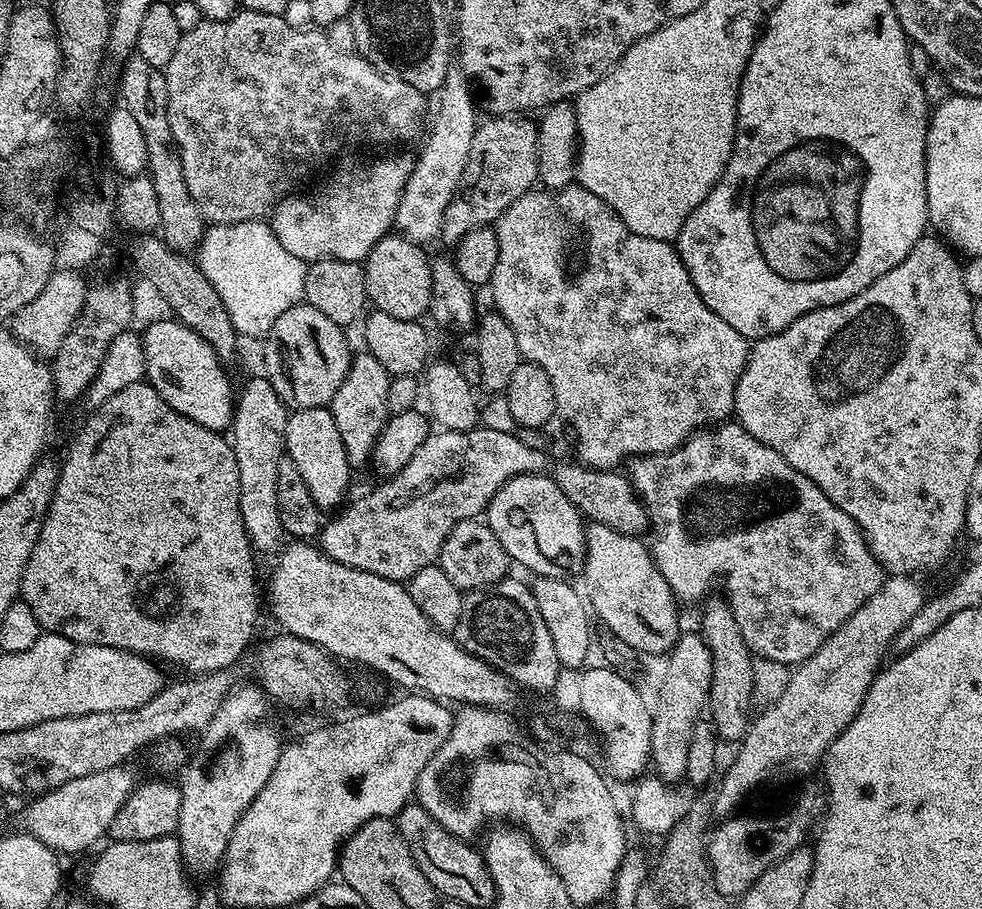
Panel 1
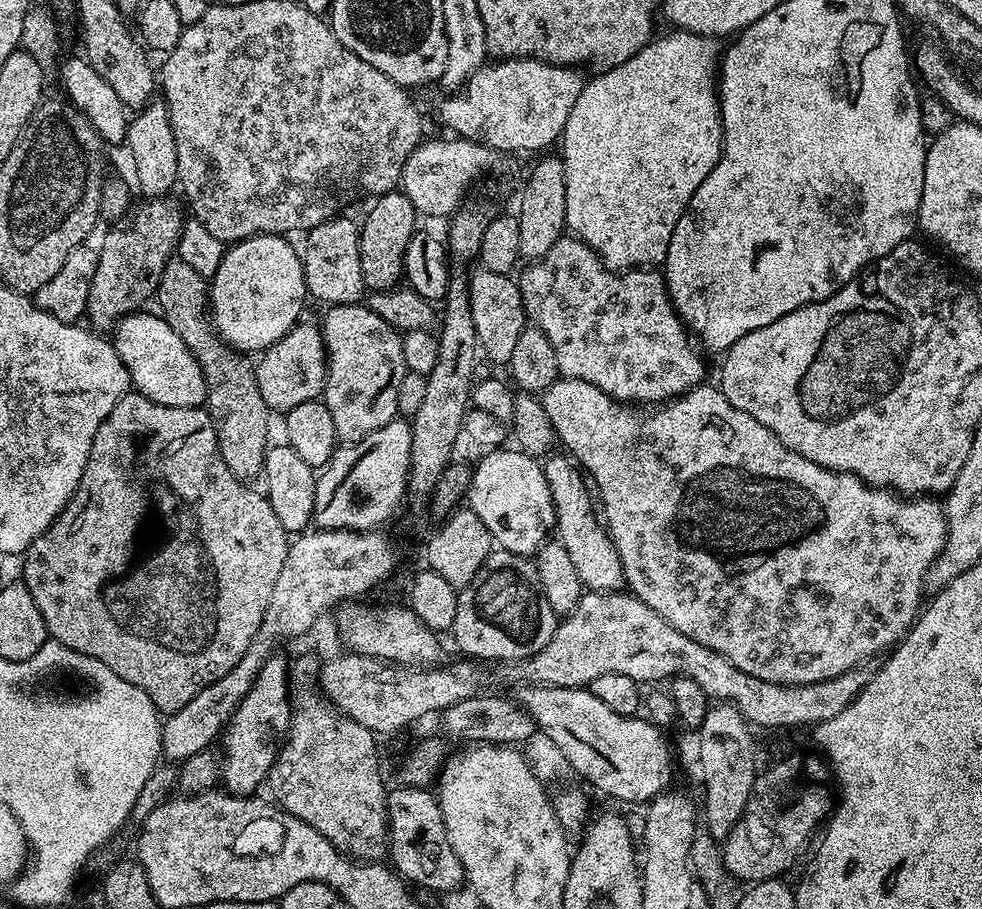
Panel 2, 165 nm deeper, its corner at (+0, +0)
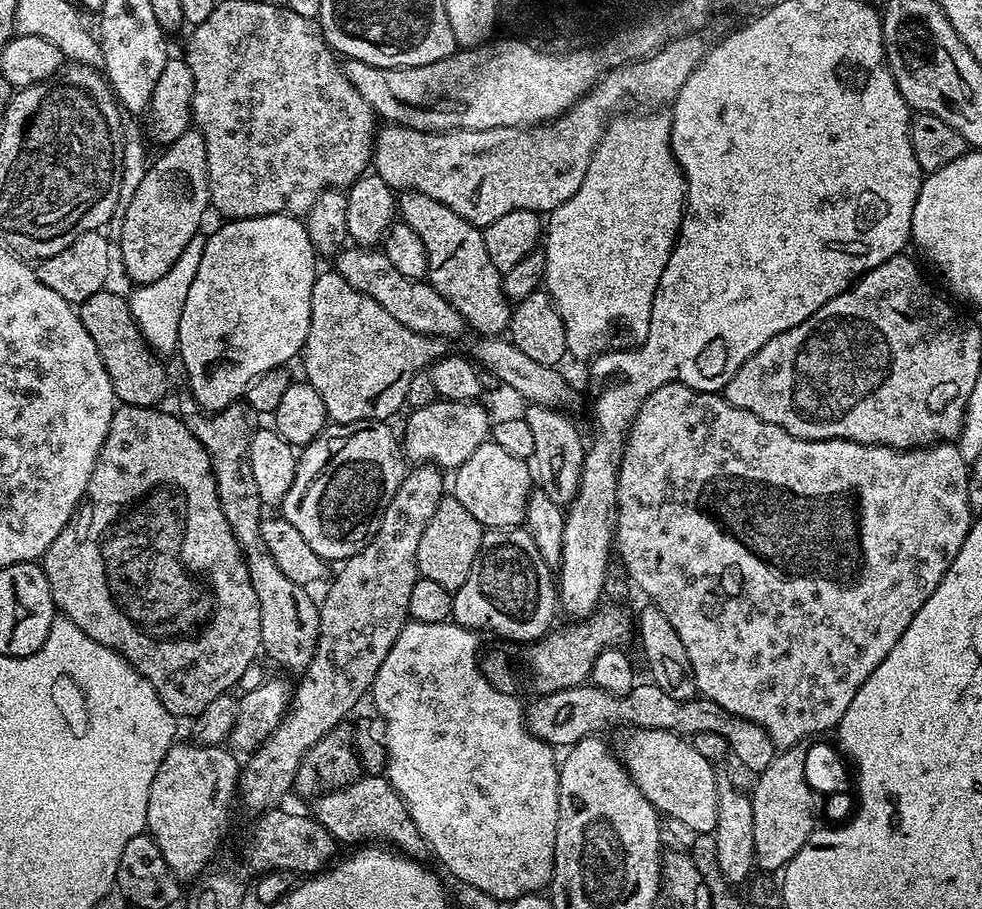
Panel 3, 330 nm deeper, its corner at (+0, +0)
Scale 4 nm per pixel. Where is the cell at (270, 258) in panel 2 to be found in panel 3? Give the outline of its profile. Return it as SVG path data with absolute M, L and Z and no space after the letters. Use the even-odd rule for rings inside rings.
M288 213L266 214L245 220L228 220L211 237L204 241L202 262L198 262L198 274L194 274L194 282L190 282L190 290L186 294L186 306L182 306L182 318L178 326L178 357L188 371L187 387L192 389L194 398L205 413L220 412L223 408L237 403L247 393L248 388L262 374L283 369L292 359L299 357L304 351L306 334L310 330L310 294L318 275L318 253L310 242L308 230L303 219L289 216Z

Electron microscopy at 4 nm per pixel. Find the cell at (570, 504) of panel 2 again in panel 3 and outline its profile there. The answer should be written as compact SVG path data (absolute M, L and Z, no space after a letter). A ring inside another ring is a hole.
M528 404L522 412L526 426L534 437L534 454L530 464L534 469L534 480L539 491L545 492L562 506L568 505L576 497L582 478L582 462L586 451L586 440L580 437L576 424L567 411L558 408L547 408L541 404Z

